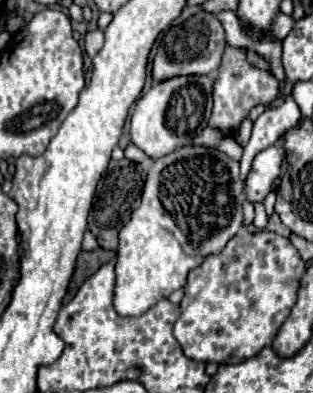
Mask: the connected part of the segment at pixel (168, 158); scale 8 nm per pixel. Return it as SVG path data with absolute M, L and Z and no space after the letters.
M183 145L179 149L175 149L173 153L165 155L165 157L159 157L153 167L149 169L147 173L147 179L145 179L145 187L143 187L143 199L141 199L141 205L133 211L129 223L119 231L119 249L117 249L117 261L115 261L115 289L113 289L113 307L119 315L123 317L139 317L143 315L143 311L151 309L159 299L163 297L169 297L175 289L181 289L185 285L185 279L187 279L187 273L191 269L195 269L197 265L201 265L201 261L211 255L211 253L219 253L225 243L239 233L243 225L243 183L239 179L239 163L229 159L225 153L221 153L219 149L207 149L207 147L193 147L193 145Z

